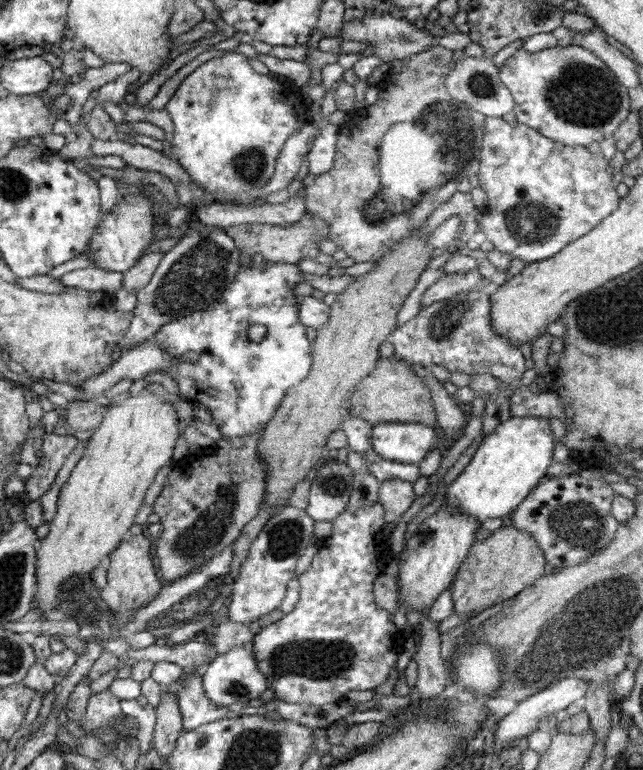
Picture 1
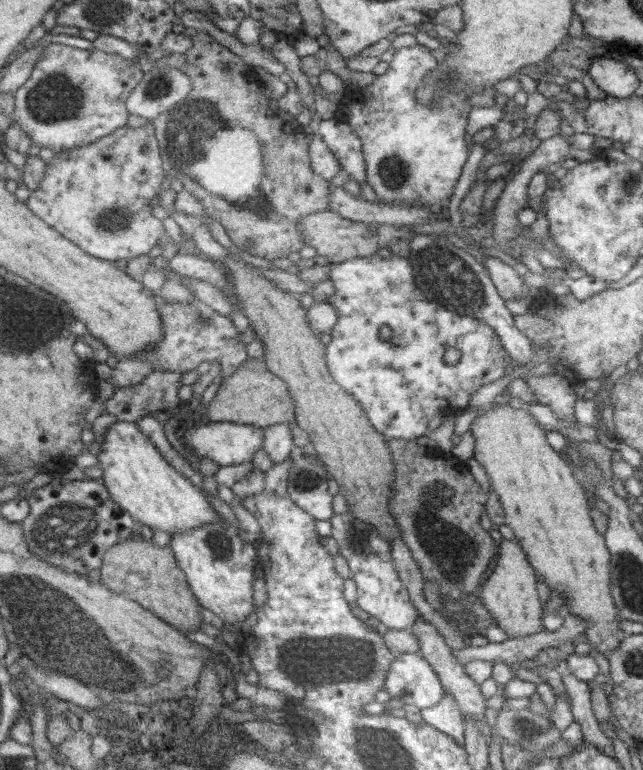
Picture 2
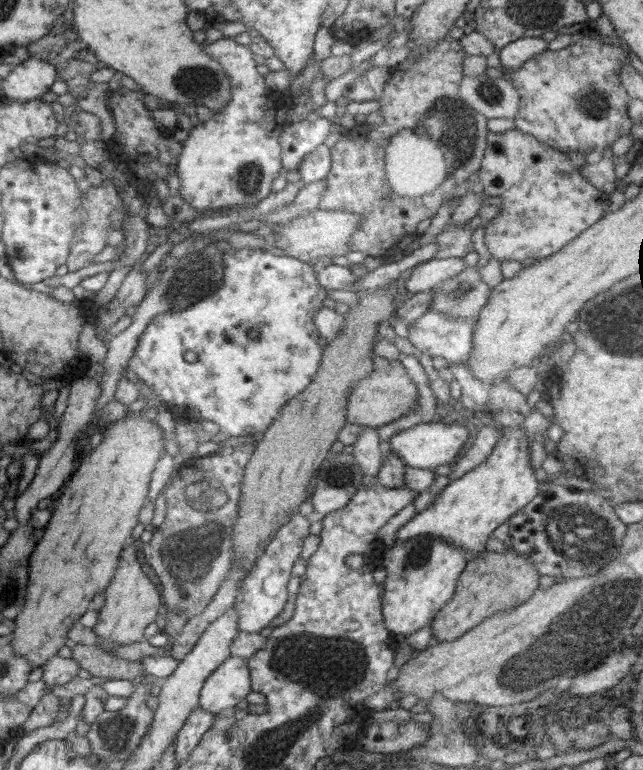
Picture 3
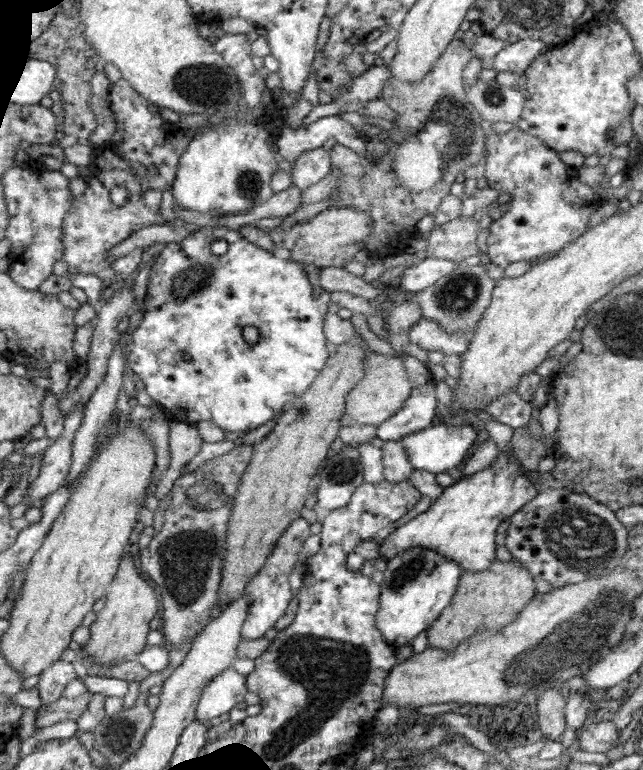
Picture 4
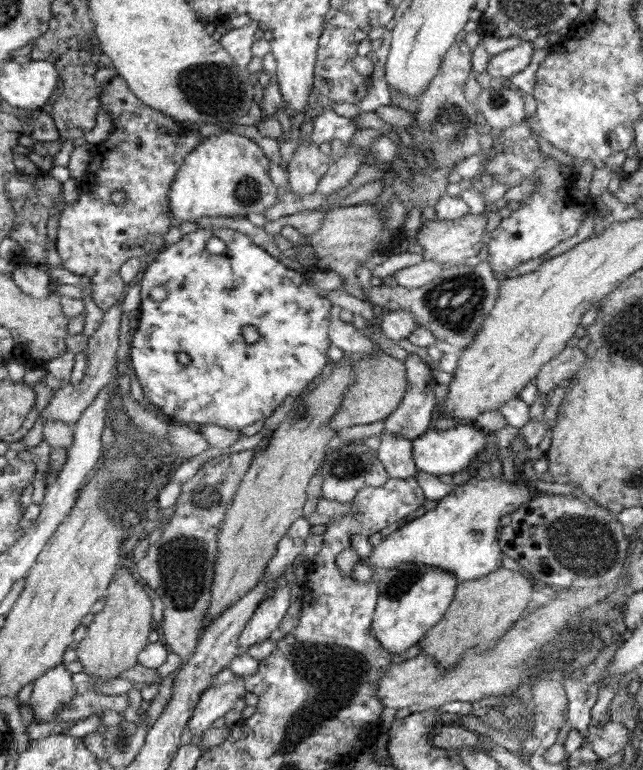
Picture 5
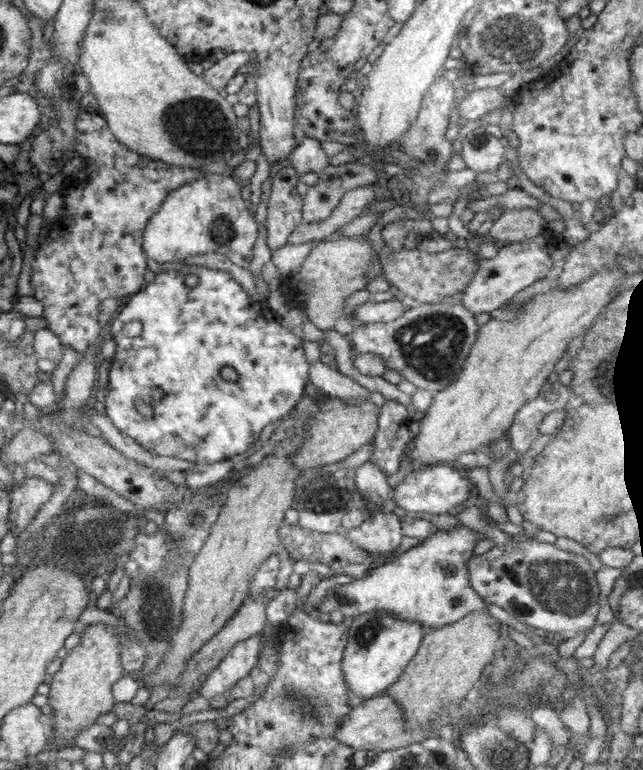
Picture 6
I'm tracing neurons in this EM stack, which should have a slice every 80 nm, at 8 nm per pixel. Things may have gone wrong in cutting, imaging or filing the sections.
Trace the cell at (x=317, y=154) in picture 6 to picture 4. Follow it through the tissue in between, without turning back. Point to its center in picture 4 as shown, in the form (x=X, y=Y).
(x=291, y=143)

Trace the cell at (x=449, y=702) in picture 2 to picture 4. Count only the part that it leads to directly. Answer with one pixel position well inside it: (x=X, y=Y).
(x=192, y=740)

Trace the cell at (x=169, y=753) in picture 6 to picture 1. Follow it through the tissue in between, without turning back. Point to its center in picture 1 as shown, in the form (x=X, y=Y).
(x=232, y=677)

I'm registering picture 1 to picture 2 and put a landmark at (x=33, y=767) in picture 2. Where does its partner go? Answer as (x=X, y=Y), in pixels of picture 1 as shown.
(x=609, y=767)

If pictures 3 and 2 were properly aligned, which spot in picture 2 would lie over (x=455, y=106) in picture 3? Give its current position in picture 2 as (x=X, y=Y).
(x=187, y=106)

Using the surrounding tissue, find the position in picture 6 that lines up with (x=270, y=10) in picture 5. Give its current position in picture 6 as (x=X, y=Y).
(x=249, y=46)

